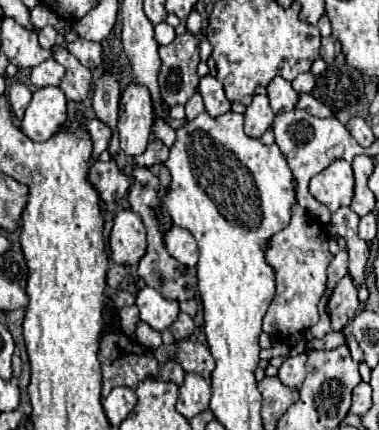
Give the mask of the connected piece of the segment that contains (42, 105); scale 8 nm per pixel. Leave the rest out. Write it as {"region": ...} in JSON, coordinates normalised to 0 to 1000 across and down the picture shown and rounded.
{"region":[[[116,200],[90,214],[53,298],[79,326],[116,330],[137,312],[148,312],[169,284],[174,284],[174,223],[148,200]]]}

